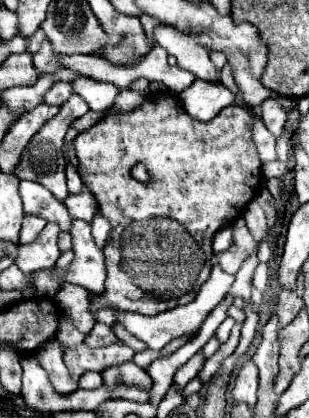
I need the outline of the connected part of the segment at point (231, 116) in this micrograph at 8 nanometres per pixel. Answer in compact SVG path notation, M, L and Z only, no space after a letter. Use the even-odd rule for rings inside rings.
M153 93L133 111L109 109L101 121L75 137L73 147L79 159L77 171L87 189L95 195L99 213L109 219L113 227L109 241L103 247L107 263L105 293L101 297L95 297L89 307L97 321L113 325L117 321L117 311L157 315L161 311L185 305L195 299L201 285L209 279L213 267L211 241L215 231L241 217L245 207L257 195L257 187L261 181L261 161L253 143L253 123L255 117L251 109L243 105L229 105L221 109L221 113L213 117L213 121L201 123L185 113L175 93ZM137 163L143 163L151 175L151 183L147 187L135 183L135 179L131 177L131 167ZM153 217L177 221L177 237L169 237L169 249L173 249L173 269L181 269L181 273L173 273L173 277L169 277L169 273L165 273L165 277L157 273L157 277L153 277L153 285L149 285L153 293L149 293L149 289L141 289L141 281L133 281L133 277L125 273L125 253L121 253L121 241L125 241L125 237L121 237L121 233L125 233L125 225L133 225L133 221L153 221Z

